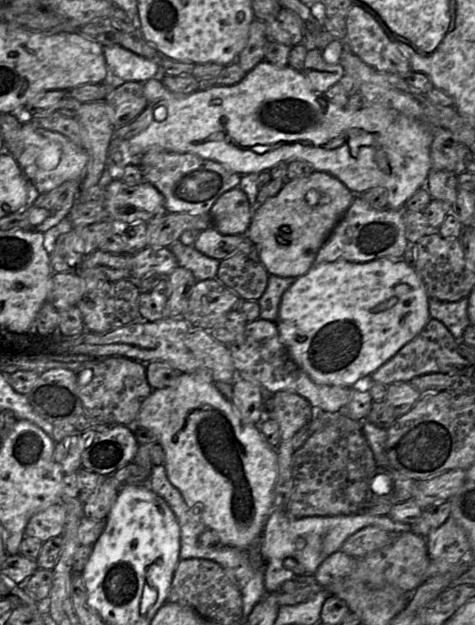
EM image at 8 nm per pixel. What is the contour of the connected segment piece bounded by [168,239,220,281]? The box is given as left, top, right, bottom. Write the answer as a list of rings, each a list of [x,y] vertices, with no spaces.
[[[179,239],[168,248],[175,255],[178,266],[190,270],[197,281],[216,278],[220,260],[206,256],[193,245],[184,245]]]

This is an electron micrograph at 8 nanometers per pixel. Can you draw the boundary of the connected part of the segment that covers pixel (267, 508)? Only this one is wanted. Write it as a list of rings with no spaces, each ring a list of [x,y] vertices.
[[[181,373],[175,379],[175,383],[153,390],[151,395],[144,401],[138,415],[133,421],[135,424],[151,429],[156,437],[157,442],[164,449],[164,466],[169,481],[182,493],[186,503],[192,507],[200,516],[207,529],[218,532],[225,546],[247,549],[255,539],[262,535],[264,525],[273,508],[273,489],[278,474],[277,450],[272,447],[263,437],[257,424],[246,422],[242,419],[241,414],[235,409],[231,401],[227,400],[214,383],[209,383],[200,375],[191,373]]]

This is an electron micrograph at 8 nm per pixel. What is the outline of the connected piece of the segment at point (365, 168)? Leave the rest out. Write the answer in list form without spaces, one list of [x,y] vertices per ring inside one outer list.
[[[263,61],[235,85],[214,86],[189,95],[173,93],[155,78],[141,84],[148,104],[160,106],[154,112],[155,122],[133,138],[124,140],[118,148],[127,165],[139,166],[142,156],[153,147],[196,154],[240,175],[259,173],[279,162],[302,160],[315,170],[339,179],[355,195],[375,187],[384,188],[389,207],[397,210],[402,210],[406,201],[418,189],[425,187],[432,169],[430,149],[434,136],[431,127],[436,126],[428,126],[383,106],[366,104],[357,111],[339,107],[325,98],[323,93],[314,91],[302,71],[288,65],[278,67]]]

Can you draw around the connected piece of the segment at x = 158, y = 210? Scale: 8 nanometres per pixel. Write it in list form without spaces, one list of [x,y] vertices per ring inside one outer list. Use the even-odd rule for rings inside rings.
[[[113,180],[105,190],[104,199],[109,221],[148,223],[167,212],[163,195],[145,181],[136,186],[128,186],[123,181]]]

